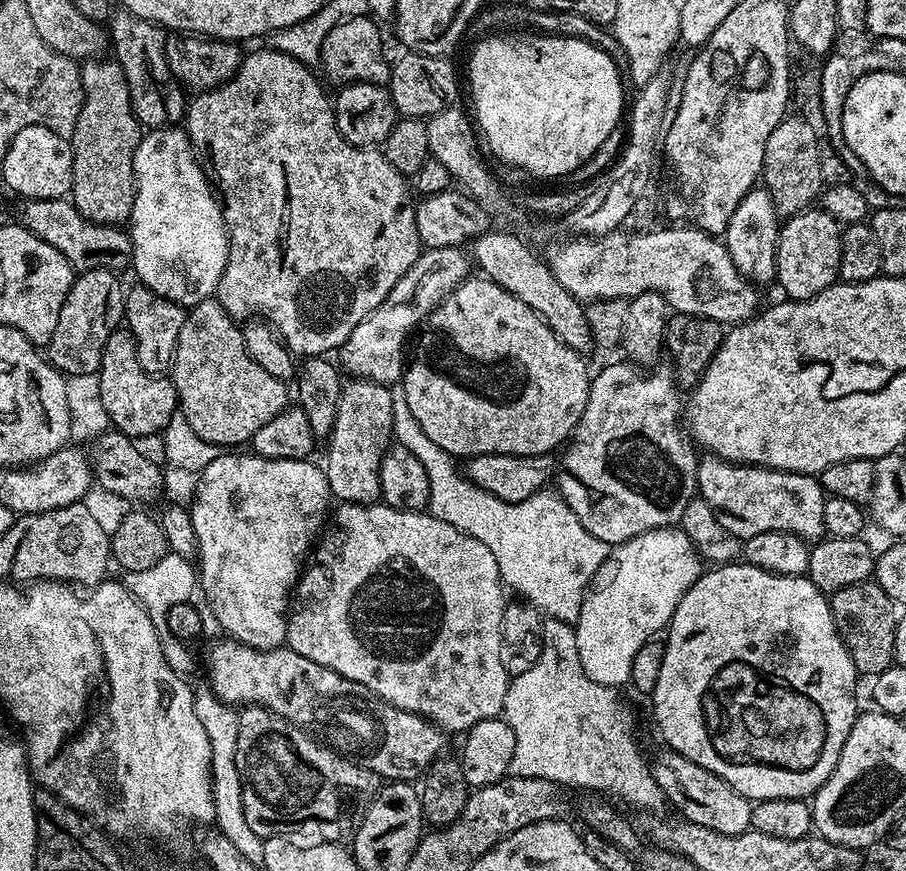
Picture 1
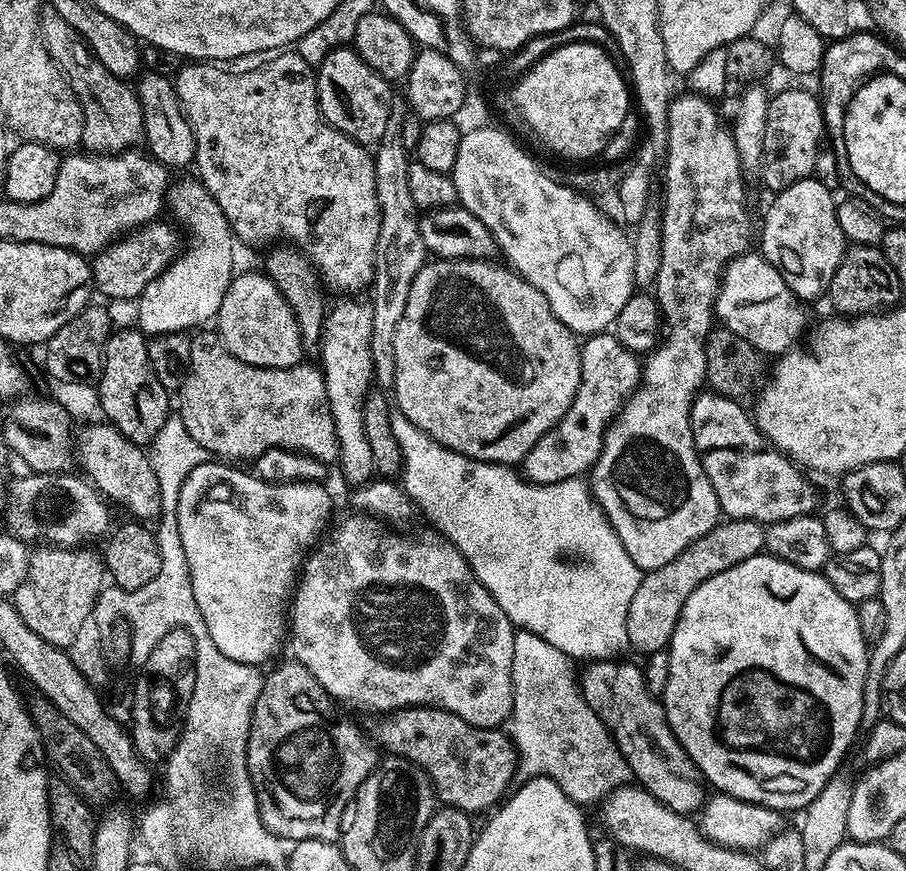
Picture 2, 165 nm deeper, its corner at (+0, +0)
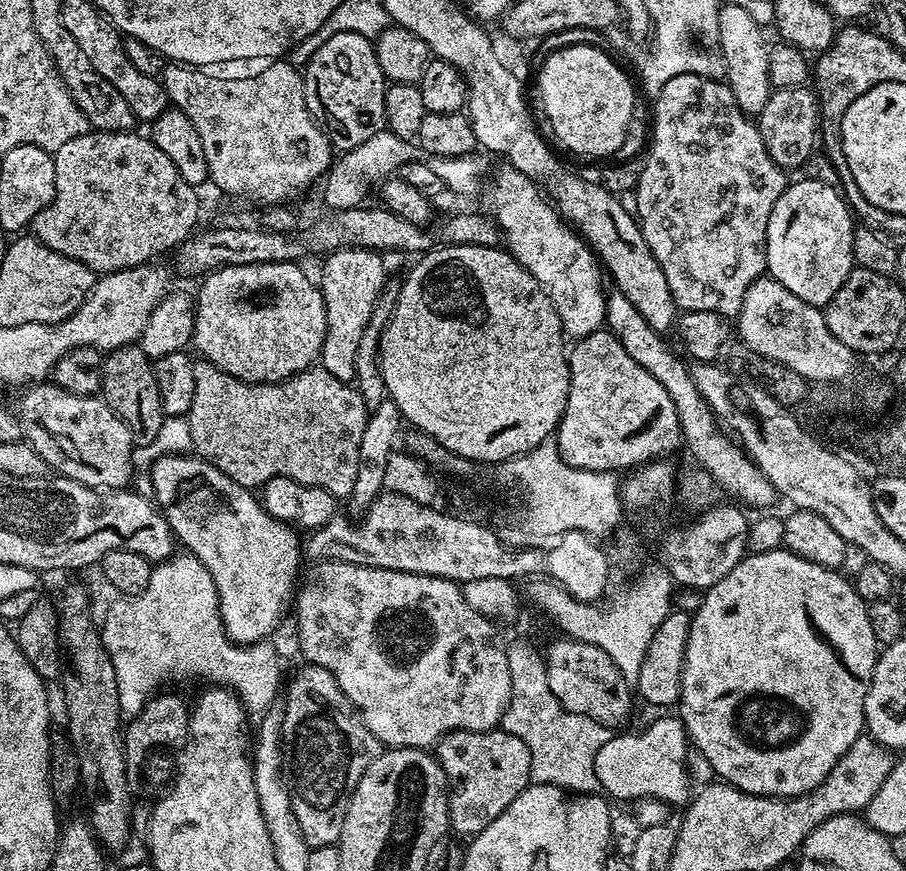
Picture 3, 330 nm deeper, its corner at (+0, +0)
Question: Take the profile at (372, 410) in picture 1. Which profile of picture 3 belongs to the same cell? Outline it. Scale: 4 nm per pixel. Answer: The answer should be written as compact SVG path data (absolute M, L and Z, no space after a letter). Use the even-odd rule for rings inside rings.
M340 248L323 257L324 269L318 275L318 287L326 306L326 338L319 363L339 380L356 379L358 342L362 342L362 330L366 330L366 322L370 322L374 302L386 279L384 260L381 253L371 248Z

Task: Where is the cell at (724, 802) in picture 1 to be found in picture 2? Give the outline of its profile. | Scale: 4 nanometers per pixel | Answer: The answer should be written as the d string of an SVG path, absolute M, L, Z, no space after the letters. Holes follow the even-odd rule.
M623 659L597 660L589 663L588 668L582 672L582 691L590 710L598 714L598 718L608 727L612 740L618 746L618 750L626 758L630 766L635 783L645 788L658 802L662 802L670 810L685 814L696 814L703 809L706 803L705 781L700 775L696 763L688 757L686 750L678 742L678 738L672 732L668 719L664 716L664 705L657 697L646 690L644 673L641 665L623 664Z

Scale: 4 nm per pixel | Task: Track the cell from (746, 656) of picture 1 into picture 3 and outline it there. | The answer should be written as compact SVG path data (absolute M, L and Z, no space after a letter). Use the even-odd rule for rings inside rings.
M783 547L768 553L748 554L738 562L738 566L734 566L734 570L730 570L730 574L726 574L726 578L722 578L722 582L703 593L700 608L692 616L684 655L678 716L684 721L691 747L704 755L705 762L720 775L717 777L723 783L733 784L738 790L755 796L801 796L814 790L814 786L830 774L834 762L838 762L838 758L842 758L842 754L846 754L846 750L850 750L853 742L865 731L864 703L877 655L878 645L874 629L870 626L868 604L856 593L851 579L845 578L839 571L806 562Z

